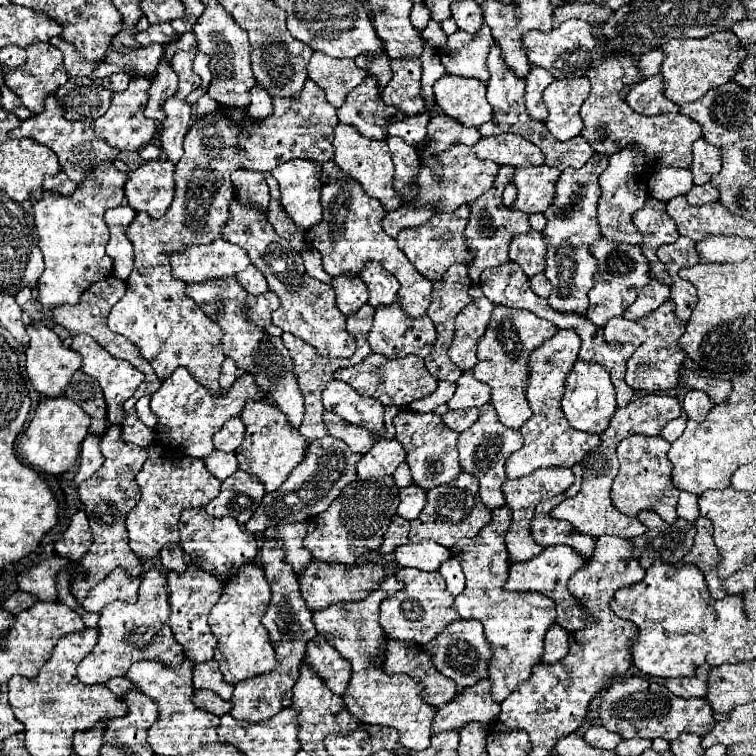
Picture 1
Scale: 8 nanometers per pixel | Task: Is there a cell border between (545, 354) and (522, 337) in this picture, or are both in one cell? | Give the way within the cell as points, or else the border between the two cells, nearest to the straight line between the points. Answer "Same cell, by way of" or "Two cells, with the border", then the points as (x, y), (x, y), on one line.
Two cells, with the border (520, 430), (522, 425), (532, 417), (532, 410), (525, 396), (530, 355), (534, 349), (543, 345), (548, 339), (551, 339), (559, 330)

